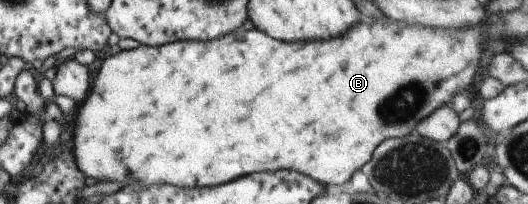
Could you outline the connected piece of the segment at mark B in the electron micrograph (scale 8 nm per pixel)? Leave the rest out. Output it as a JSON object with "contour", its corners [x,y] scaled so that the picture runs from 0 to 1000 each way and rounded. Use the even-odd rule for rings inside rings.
{"contour":[[[705,108],[712,127],[678,118],[663,137],[648,186],[621,206],[568,206],[542,216],[508,186],[496,157],[466,157],[458,137],[409,186],[402,206],[330,206],[307,225],[280,230],[261,221],[258,235],[225,250],[208,270],[189,314],[188,353],[172,387],[170,431],[161,485],[144,520],[140,578],[131,588],[136,623],[134,760],[146,828],[163,868],[184,887],[216,892],[216,902],[288,912],[288,902],[326,902],[345,922],[364,912],[413,912],[443,873],[481,853],[481,843],[519,843],[519,833],[557,833],[608,907],[648,902],[667,863],[693,789],[706,735],[731,676],[769,667],[788,613],[795,608],[822,534],[852,510],[856,451],[883,461],[883,441],[902,363],[902,324],[913,275],[909,196],[920,186],[922,132],[884,132],[883,142],[799,137],[799,127],[750,127],[746,108]]]}

